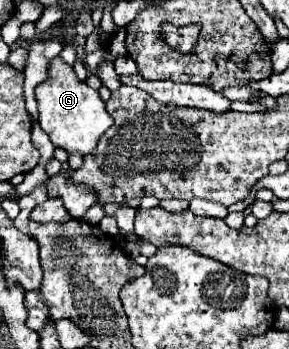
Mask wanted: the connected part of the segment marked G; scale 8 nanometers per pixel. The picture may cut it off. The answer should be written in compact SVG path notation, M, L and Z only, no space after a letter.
M55 57L49 63L49 77L41 85L37 85L35 97L39 103L41 129L49 135L55 147L61 147L69 153L91 153L99 137L113 125L113 117L105 111L105 103L101 101L99 93L91 89L85 81L79 81L73 67L67 65L61 57Z

